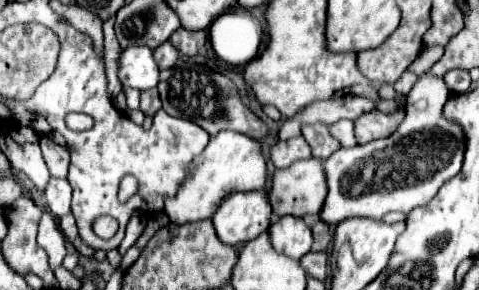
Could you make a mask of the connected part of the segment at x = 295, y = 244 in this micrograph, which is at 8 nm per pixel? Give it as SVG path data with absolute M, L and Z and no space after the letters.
M279 217L269 227L271 245L277 253L283 253L291 259L301 259L309 253L313 237L309 225L299 217Z

